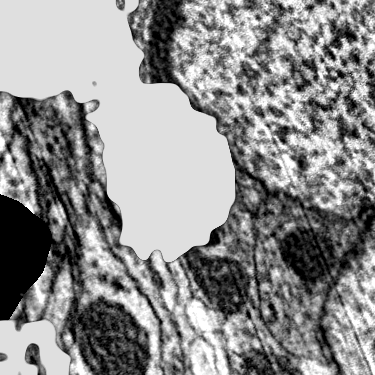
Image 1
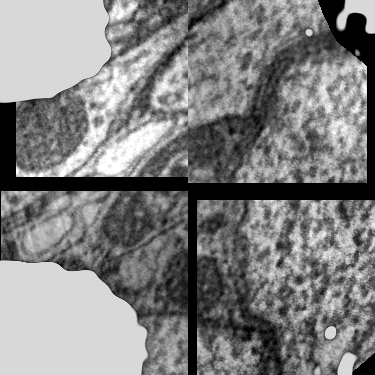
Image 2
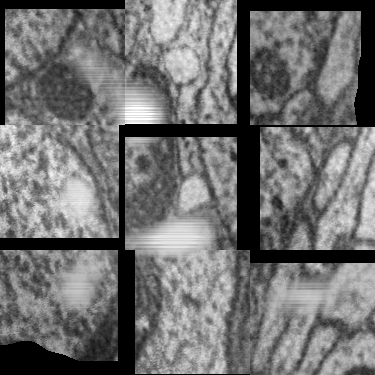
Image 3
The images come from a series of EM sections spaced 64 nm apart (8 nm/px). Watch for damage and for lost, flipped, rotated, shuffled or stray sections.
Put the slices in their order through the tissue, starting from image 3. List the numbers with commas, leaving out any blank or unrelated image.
3, 1, 2

